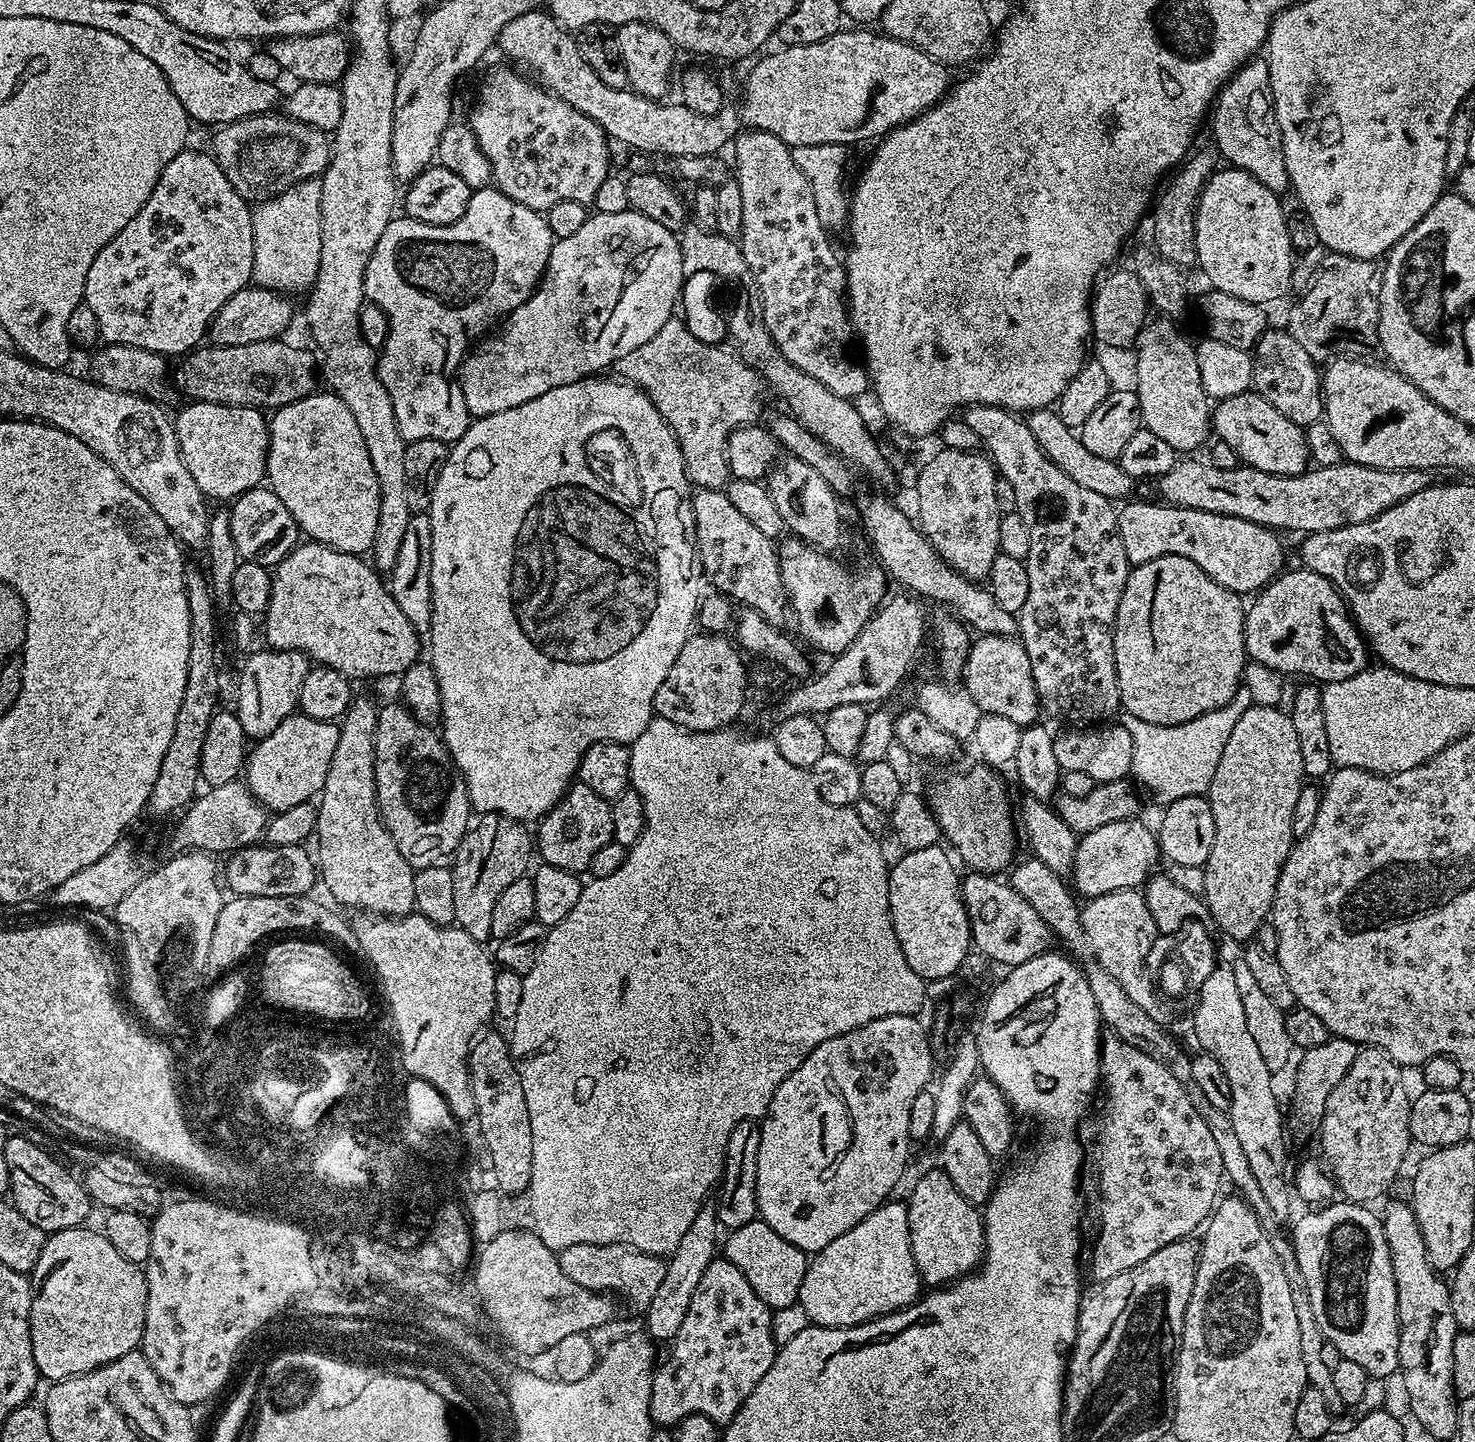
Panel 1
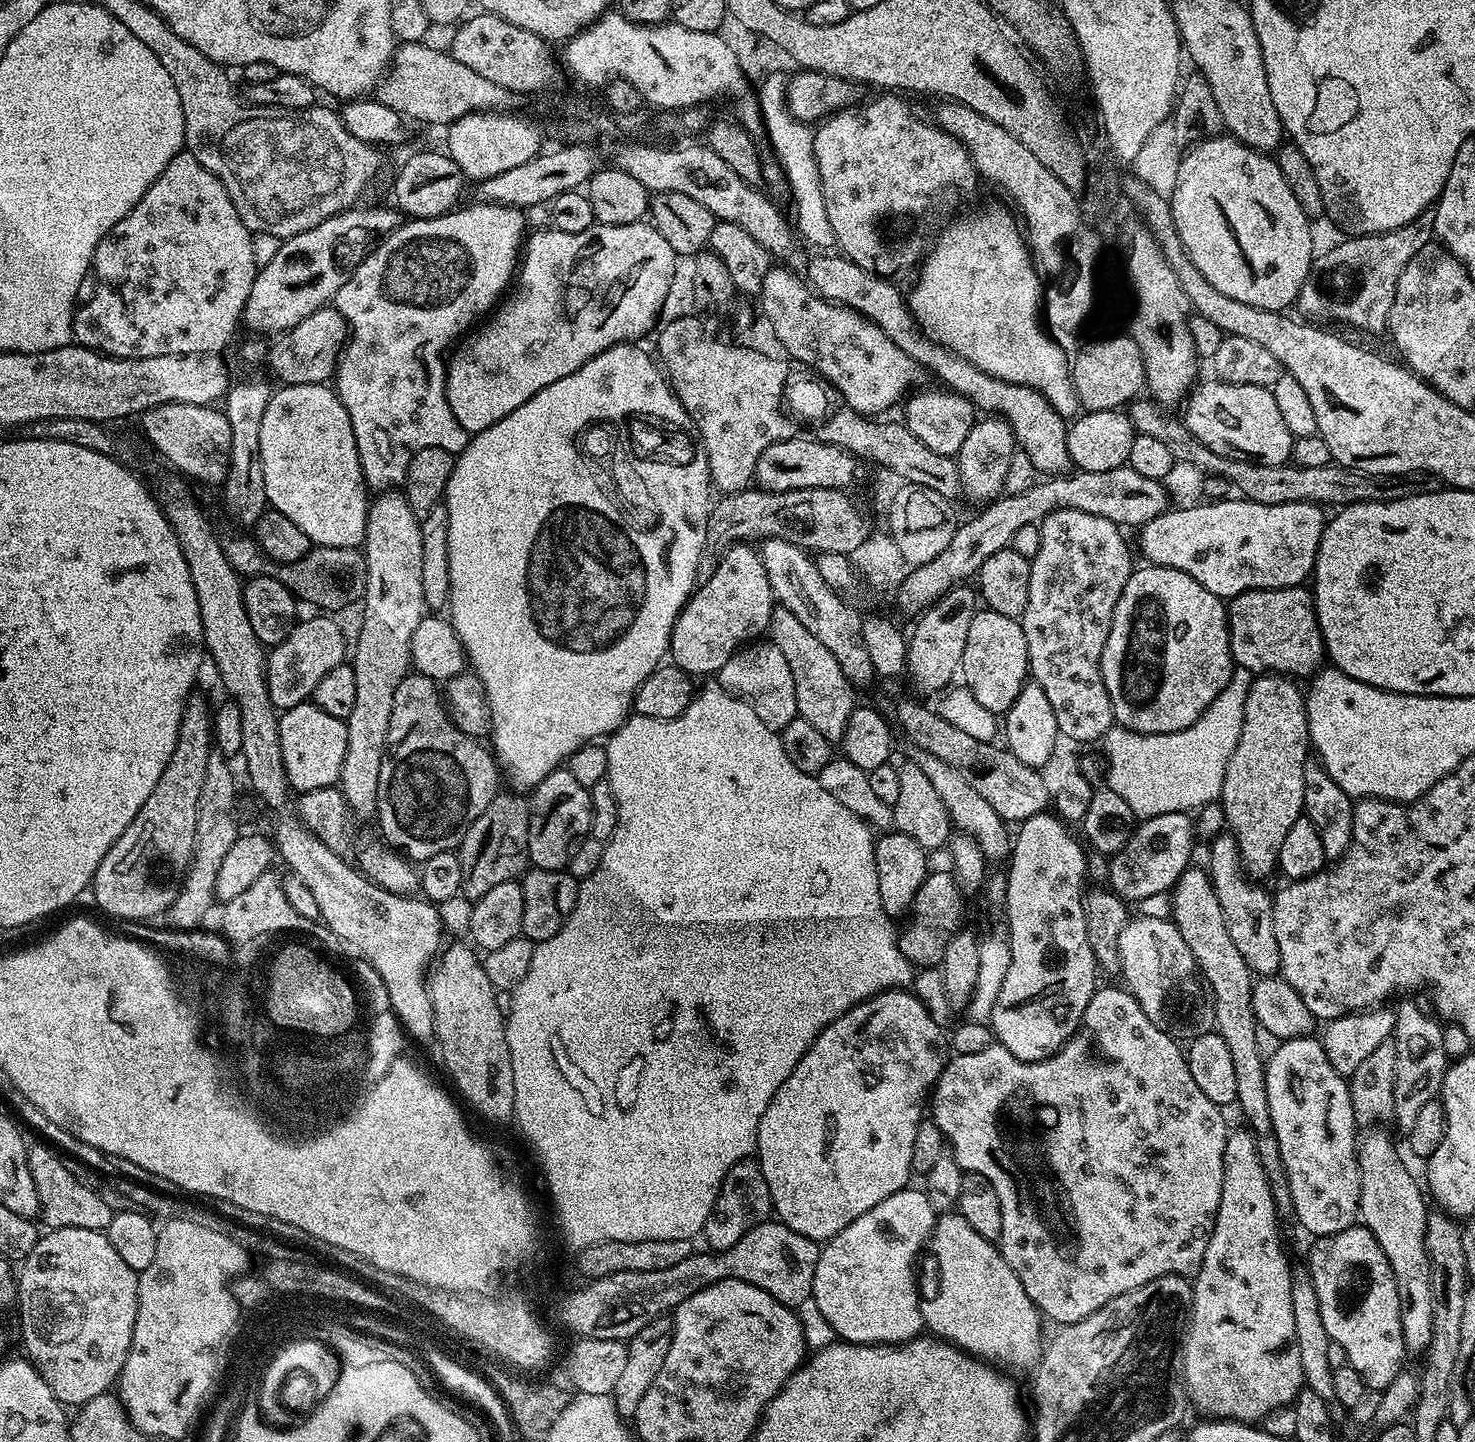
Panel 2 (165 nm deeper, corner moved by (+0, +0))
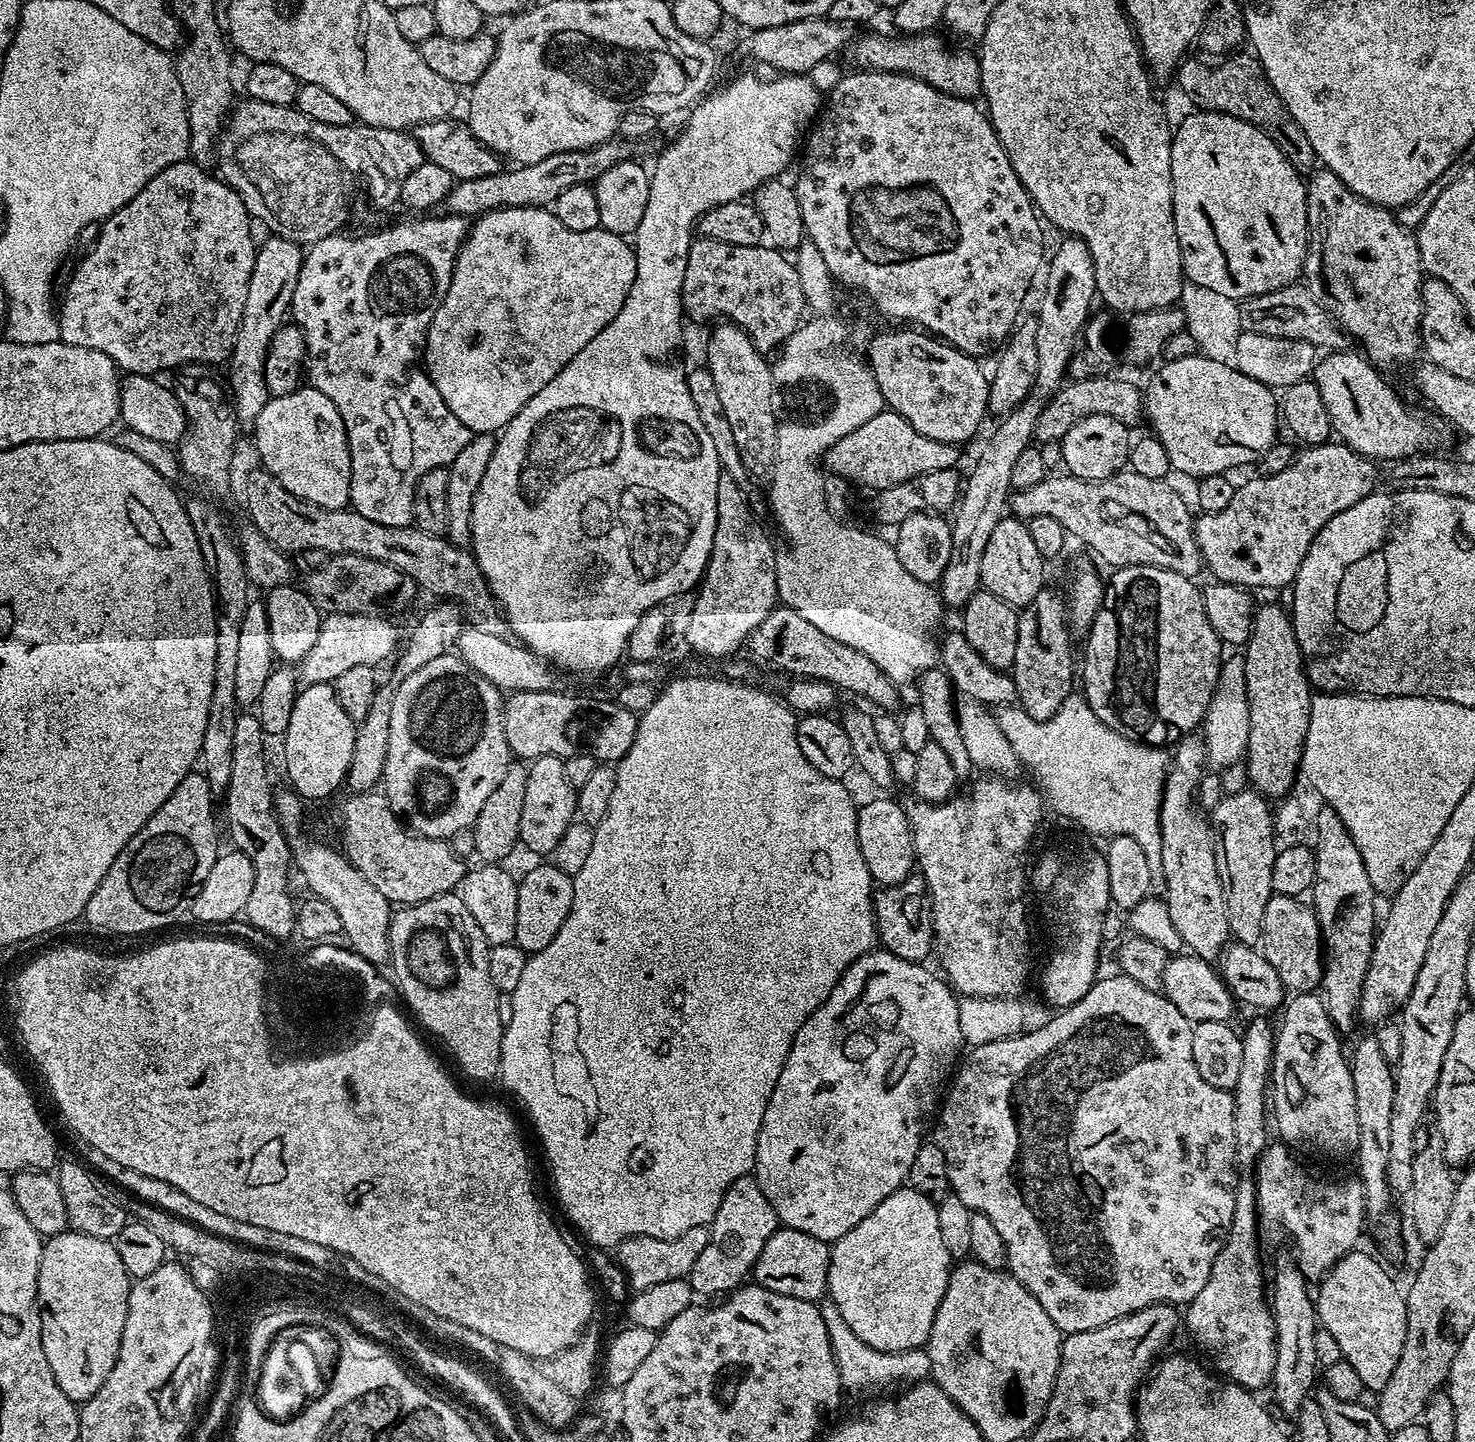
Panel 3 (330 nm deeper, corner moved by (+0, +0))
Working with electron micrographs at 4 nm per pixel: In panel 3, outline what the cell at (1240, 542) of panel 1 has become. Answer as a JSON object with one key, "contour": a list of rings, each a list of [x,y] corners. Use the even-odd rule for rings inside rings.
{"contour":[[[1329,442],[1297,451],[1296,460],[1279,474],[1257,475],[1256,480],[1248,480],[1244,485],[1241,483],[1226,510],[1218,514],[1206,512],[1195,517],[1196,541],[1203,567],[1207,571],[1209,568],[1221,584],[1238,584],[1245,590],[1287,589],[1295,581],[1302,558],[1306,558],[1306,550],[1310,550],[1310,542],[1314,542],[1318,530],[1322,530],[1334,514],[1342,514],[1342,510],[1354,506],[1354,502],[1362,502],[1362,498],[1377,491],[1376,468],[1377,465],[1367,456],[1358,455],[1342,443]]]}

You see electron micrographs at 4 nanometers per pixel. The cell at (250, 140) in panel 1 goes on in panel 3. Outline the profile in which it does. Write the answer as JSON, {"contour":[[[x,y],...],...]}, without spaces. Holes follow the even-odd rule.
{"contour":[[[244,98],[241,104],[239,101],[233,107],[225,123],[224,131],[220,133],[220,138],[216,141],[214,160],[217,165],[220,163],[219,179],[227,182],[244,199],[246,210],[253,221],[261,220],[269,228],[267,231],[271,235],[280,236],[283,240],[289,240],[301,246],[311,246],[317,244],[322,238],[337,235],[343,229],[340,227],[351,218],[352,207],[359,200],[372,200],[372,204],[376,208],[388,208],[392,203],[395,205],[400,199],[402,182],[406,182],[406,174],[418,170],[418,166],[426,163],[424,152],[418,146],[415,135],[411,131],[399,128],[370,128],[367,124],[359,122],[346,126],[322,126],[322,122],[314,122],[310,118],[306,118],[306,114],[302,114],[295,107],[270,106],[268,102],[258,102],[251,98]]]}

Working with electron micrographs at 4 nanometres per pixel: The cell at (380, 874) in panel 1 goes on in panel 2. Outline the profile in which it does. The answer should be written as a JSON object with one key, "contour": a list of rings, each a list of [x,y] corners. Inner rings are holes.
{"contour":[[[384,490],[379,493],[380,496],[371,501],[368,505],[368,517],[366,518],[366,534],[362,551],[364,561],[368,569],[366,570],[366,586],[362,597],[362,605],[364,604],[364,613],[360,616],[360,633],[356,636],[356,653],[351,653],[350,663],[354,670],[354,710],[350,713],[347,720],[348,733],[346,734],[346,758],[342,758],[342,770],[338,787],[340,793],[346,798],[349,809],[357,817],[368,816],[377,811],[378,801],[380,799],[380,787],[378,786],[378,774],[382,774],[382,758],[384,757],[384,747],[386,746],[386,734],[390,730],[390,710],[394,710],[394,690],[398,690],[398,682],[402,682],[402,678],[410,675],[412,668],[412,639],[414,638],[414,630],[418,630],[418,626],[422,622],[422,618],[426,614],[426,605],[424,603],[424,595],[422,594],[422,550],[424,543],[422,542],[422,530],[420,529],[421,517],[414,514],[414,510],[410,510],[410,502],[404,497],[403,491],[400,490]]]}

